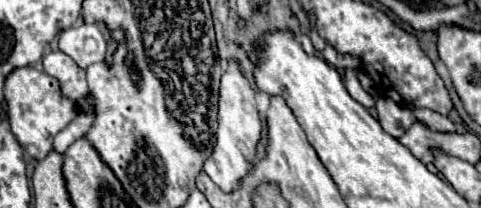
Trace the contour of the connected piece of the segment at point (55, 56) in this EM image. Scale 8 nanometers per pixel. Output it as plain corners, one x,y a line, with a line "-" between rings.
52,51
44,55
44,71
60,81
60,91
64,97
72,99
76,103
76,109
80,113
94,107
88,105
88,85
86,75
80,75
80,67
72,59
64,59
60,51

